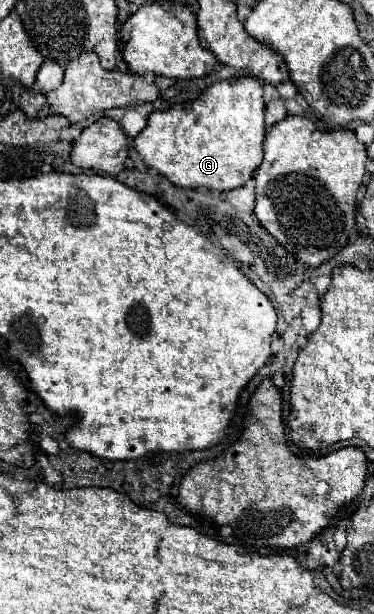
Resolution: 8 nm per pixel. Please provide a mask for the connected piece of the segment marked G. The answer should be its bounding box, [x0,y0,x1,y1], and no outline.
[133,76,263,192]

